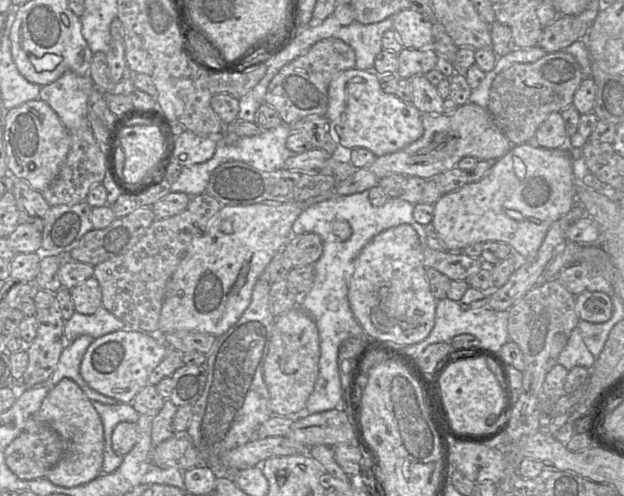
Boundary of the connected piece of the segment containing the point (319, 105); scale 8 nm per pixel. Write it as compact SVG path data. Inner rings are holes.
M334 37L320 40L279 70L267 87L264 103L278 112L285 125L309 115L325 116L331 80L342 71L356 68L355 65L355 52L349 45Z

